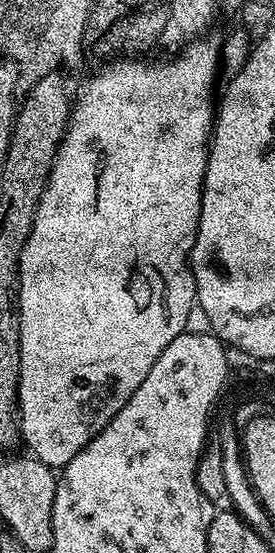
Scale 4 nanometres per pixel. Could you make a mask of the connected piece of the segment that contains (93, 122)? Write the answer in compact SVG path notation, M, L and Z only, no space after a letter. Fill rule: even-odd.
M198 38L186 44L176 53L173 64L140 64L137 58L117 58L106 63L105 68L85 89L81 97L76 97L72 105L69 122L65 126L65 136L59 141L53 165L49 171L49 181L39 198L37 213L31 226L31 234L21 251L17 263L17 309L21 311L21 369L17 383L17 419L21 425L21 439L24 447L34 460L43 462L48 468L60 470L71 458L135 394L139 382L147 378L147 370L155 366L155 358L175 342L180 331L187 324L187 314L191 314L194 301L195 282L189 268L190 252L195 246L199 214L201 213L201 191L207 170L209 141L215 123L215 92L213 83L217 80L219 68L218 41Z

